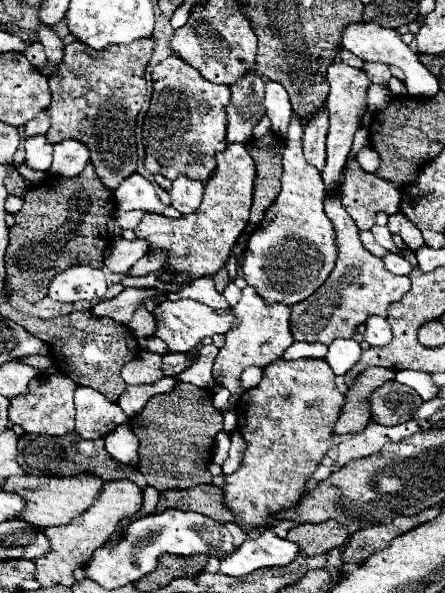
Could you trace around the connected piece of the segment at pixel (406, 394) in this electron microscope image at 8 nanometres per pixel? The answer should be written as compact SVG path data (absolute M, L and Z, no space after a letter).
M396 381L384 383L370 395L370 411L372 421L380 425L398 425L412 419L414 411L420 407L422 399L408 385L400 385Z

